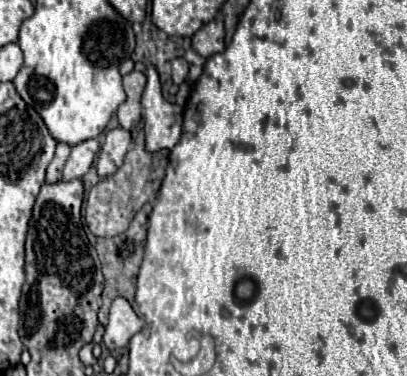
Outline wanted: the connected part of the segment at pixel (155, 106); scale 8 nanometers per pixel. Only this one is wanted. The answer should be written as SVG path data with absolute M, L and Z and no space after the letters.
M153 66L147 68L147 86L143 94L143 118L145 118L145 140L147 150L157 152L161 148L171 150L181 138L183 112L177 104L169 104L159 86L159 74Z

